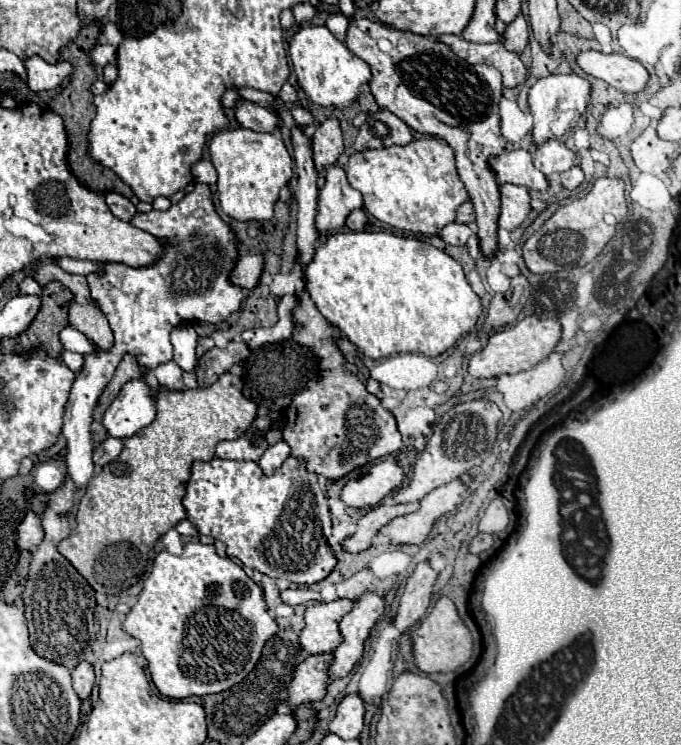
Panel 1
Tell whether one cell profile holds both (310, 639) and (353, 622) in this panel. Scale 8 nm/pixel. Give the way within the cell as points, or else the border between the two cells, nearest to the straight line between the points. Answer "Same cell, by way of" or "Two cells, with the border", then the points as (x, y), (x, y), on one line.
Two cells, with the border (334, 652), (343, 641), (339, 624), (343, 616), (353, 609), (354, 601)

